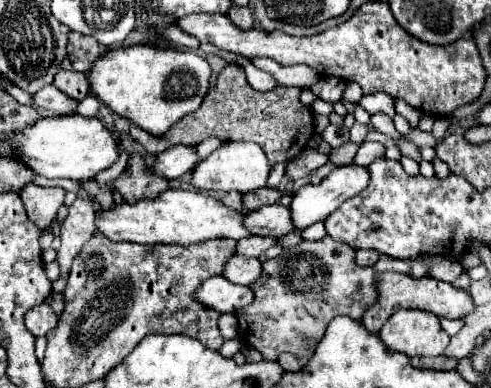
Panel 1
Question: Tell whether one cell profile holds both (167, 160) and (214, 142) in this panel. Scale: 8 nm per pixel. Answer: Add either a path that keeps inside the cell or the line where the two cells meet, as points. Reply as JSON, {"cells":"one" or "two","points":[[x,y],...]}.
{"cells":"two","points":[[197,145],[196,153],[201,161]]}

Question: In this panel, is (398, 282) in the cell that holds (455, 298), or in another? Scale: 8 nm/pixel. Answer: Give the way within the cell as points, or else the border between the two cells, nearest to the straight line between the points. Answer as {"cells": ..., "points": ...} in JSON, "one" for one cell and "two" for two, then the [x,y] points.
{"cells":"one","points":[[427,294]]}

